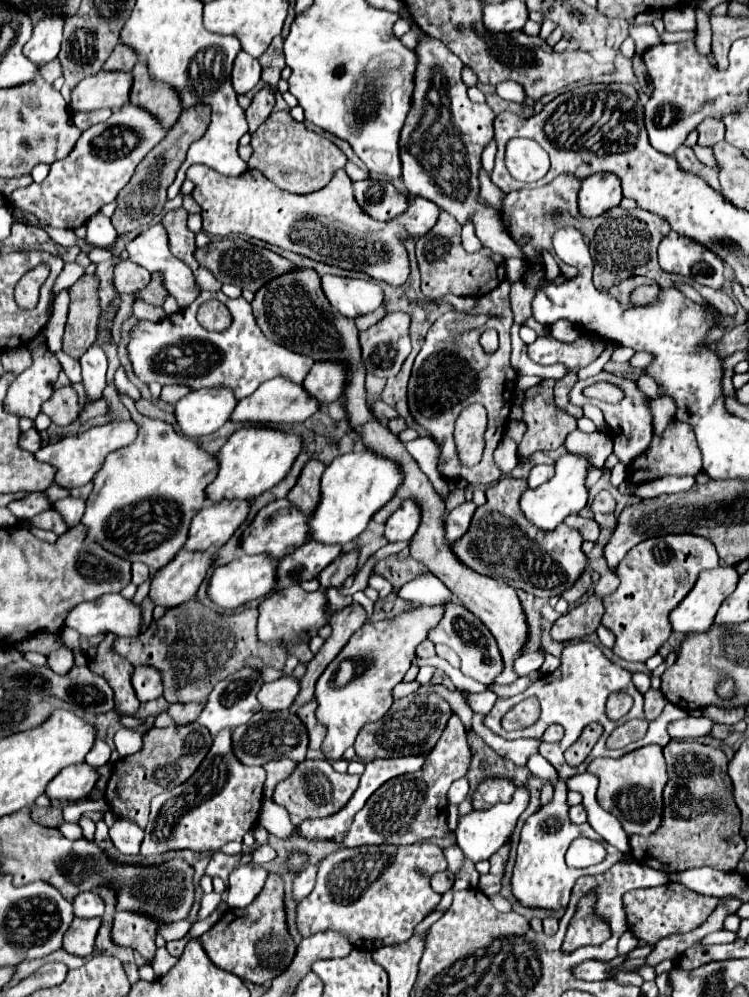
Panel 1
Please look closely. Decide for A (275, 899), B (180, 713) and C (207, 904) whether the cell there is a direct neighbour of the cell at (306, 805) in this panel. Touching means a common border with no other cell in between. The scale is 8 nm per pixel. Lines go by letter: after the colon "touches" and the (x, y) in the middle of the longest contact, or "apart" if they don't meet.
A: apart
B: apart
C: apart

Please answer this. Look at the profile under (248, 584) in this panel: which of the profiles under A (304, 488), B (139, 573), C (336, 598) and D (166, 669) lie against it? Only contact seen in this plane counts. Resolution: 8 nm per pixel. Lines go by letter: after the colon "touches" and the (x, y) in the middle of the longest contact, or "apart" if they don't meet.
A: apart
B: apart
C: apart
D: touches (228, 612)

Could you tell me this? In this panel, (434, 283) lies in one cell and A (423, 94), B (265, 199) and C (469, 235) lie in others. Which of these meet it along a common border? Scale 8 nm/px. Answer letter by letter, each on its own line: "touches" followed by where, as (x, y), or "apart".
A: touches (452, 216)
B: touches (433, 226)
C: touches (463, 246)

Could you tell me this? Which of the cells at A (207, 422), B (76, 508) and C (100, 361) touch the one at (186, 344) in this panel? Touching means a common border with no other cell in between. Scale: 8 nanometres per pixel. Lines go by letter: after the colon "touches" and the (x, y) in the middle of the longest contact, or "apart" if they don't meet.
A: touches (218, 387)
B: apart
C: apart

